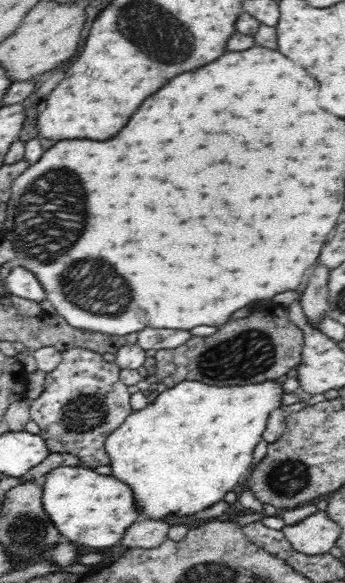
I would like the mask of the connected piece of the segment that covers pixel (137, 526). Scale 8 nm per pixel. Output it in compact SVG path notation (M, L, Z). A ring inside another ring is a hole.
M141 519L134 521L126 528L124 536L120 538L120 545L126 549L131 548L154 548L160 546L167 539L169 528L166 520Z

